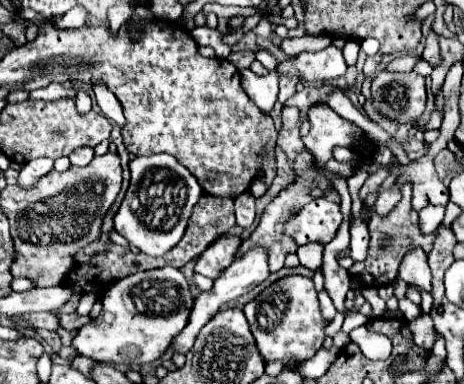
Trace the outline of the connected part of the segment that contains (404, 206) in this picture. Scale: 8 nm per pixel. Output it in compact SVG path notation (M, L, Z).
M403 185L401 189L403 197L401 201L387 213L387 215L373 215L371 221L369 221L369 235L371 235L371 241L369 241L369 255L367 259L363 261L363 285L369 285L369 287L381 287L381 285L389 285L397 279L397 271L399 271L399 263L403 261L405 253L415 249L415 247L421 247L427 255L429 251L433 249L433 241L437 237L437 233L421 233L419 229L419 215L417 211L411 207L411 185Z

